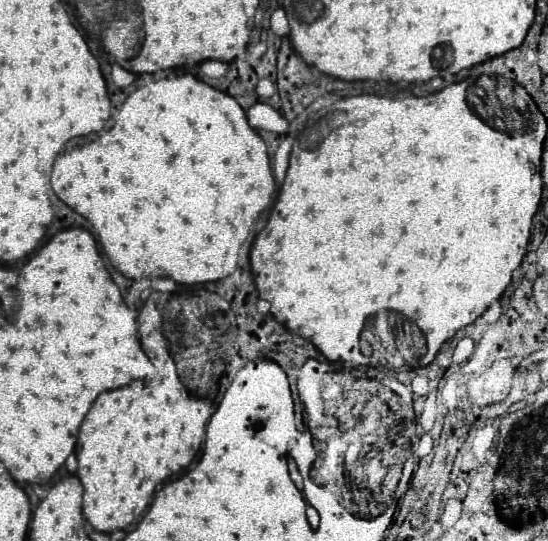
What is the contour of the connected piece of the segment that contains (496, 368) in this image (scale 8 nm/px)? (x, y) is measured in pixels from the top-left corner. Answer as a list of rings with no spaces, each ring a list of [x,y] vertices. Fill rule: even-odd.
[[[508,360],[494,362],[486,372],[470,378],[468,396],[476,406],[488,406],[502,402],[512,386],[514,368]]]

